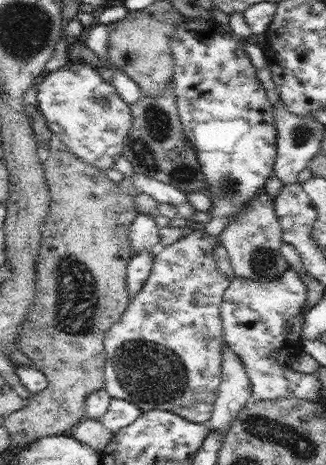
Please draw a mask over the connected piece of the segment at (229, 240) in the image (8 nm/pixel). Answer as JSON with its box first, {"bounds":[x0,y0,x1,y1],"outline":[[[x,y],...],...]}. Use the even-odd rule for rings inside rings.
{"bounds":[220,188,288,282],"outline":[[[262,188],[242,210],[226,222],[220,234],[220,244],[227,249],[235,276],[255,282],[272,282],[288,269],[286,259],[280,254],[282,228],[274,209],[274,200]]]}

